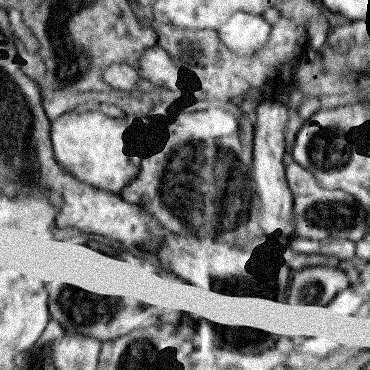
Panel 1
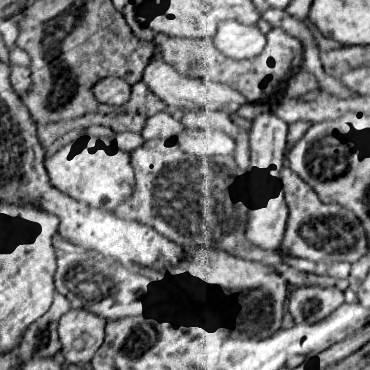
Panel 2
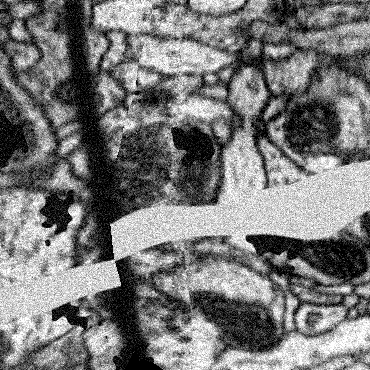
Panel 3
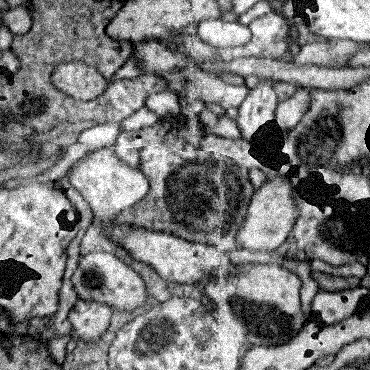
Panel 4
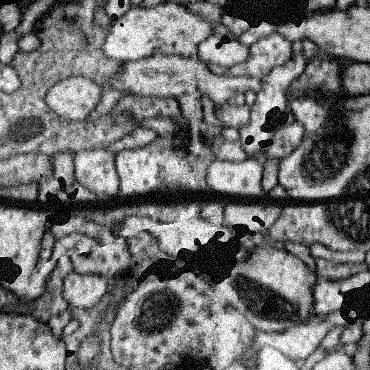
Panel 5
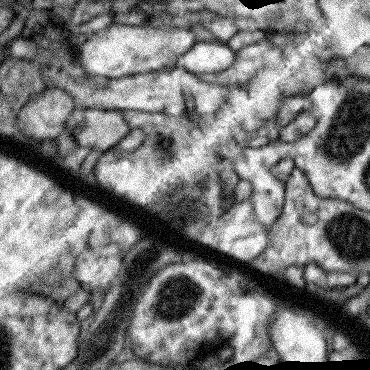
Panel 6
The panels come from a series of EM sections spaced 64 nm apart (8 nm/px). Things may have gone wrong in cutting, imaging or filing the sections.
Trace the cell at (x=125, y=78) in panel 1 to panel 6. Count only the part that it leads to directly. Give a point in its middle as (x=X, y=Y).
(x=45, y=116)

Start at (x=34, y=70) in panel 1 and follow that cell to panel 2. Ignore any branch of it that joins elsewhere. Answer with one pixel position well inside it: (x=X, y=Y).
(x=21, y=76)

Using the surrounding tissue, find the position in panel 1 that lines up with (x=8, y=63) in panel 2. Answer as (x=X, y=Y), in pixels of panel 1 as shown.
(x=14, y=41)

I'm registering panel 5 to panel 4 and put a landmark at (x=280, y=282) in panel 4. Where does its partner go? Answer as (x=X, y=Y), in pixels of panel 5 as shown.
(x=278, y=262)

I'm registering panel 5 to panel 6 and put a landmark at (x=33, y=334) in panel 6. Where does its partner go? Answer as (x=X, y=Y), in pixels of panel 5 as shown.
(x=21, y=350)

